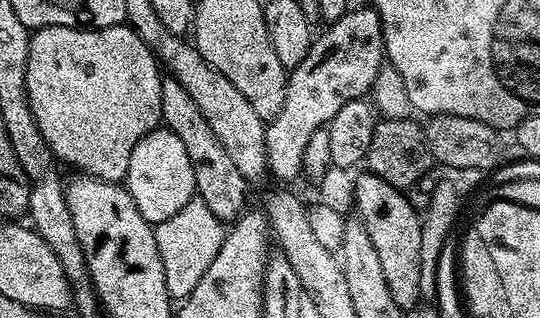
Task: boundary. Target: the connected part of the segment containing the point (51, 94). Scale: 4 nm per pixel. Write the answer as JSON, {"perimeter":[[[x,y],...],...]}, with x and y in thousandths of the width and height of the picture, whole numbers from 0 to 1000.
{"perimeter":[[[226,72],[207,79],[196,91],[170,85],[144,85],[133,91],[122,79],[81,79],[67,94],[54,119],[54,170],[50,173],[50,236],[46,270],[50,274],[50,311],[57,324],[57,349],[65,387],[72,387],[72,412],[80,412],[80,437],[87,437],[87,462],[94,462],[100,494],[107,509],[137,519],[152,547],[180,557],[185,569],[230,572],[237,550],[237,513],[243,506],[243,481],[250,456],[257,450],[276,415],[300,390],[298,377],[298,248],[302,230],[294,214],[294,195],[281,157],[269,142],[265,123],[243,91],[239,79]]]}

